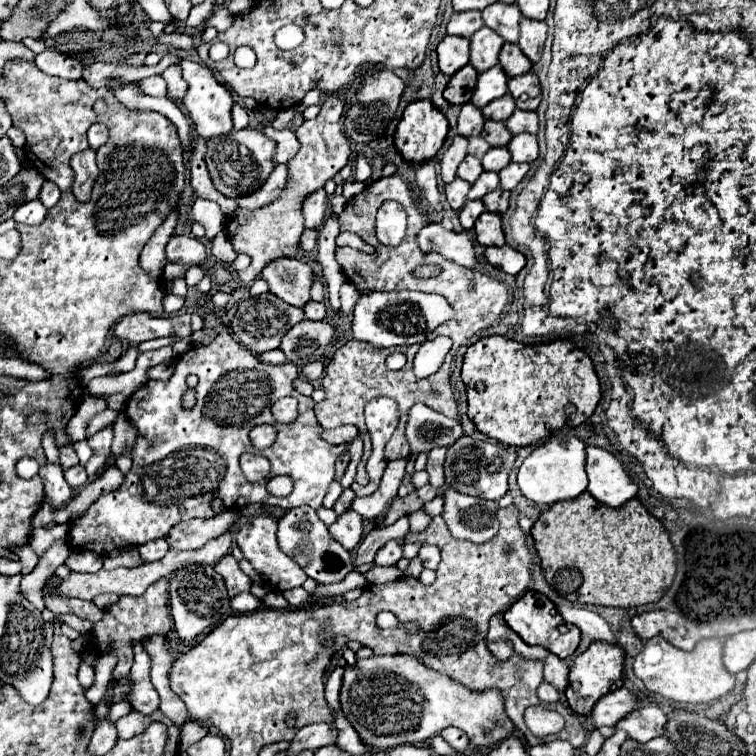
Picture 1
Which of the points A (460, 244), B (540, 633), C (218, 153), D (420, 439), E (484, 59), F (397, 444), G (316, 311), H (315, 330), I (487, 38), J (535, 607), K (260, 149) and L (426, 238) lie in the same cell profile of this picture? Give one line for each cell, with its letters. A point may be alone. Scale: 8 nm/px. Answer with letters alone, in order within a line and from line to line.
A L
B J
C K
D
E I
F
G
H

